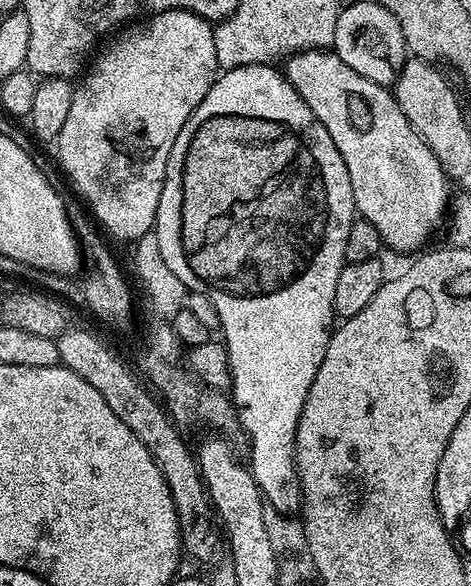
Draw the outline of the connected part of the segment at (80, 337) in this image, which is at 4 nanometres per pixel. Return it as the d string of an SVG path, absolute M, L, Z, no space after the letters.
M70 326L57 338L57 342L59 361L83 376L92 386L96 386L96 390L100 390L100 398L104 398L104 402L112 406L116 418L120 418L120 422L124 422L124 426L128 426L128 430L132 430L132 434L136 434L136 438L144 442L148 454L152 454L176 506L185 555L190 555L192 559L200 560L204 564L212 561L218 554L218 536L206 523L206 515L211 515L212 505L208 499L206 485L202 483L202 474L198 471L197 455L178 433L179 425L160 403L159 397L152 394L151 389L141 379L138 381L126 369L125 362L100 337L93 336L82 328Z

